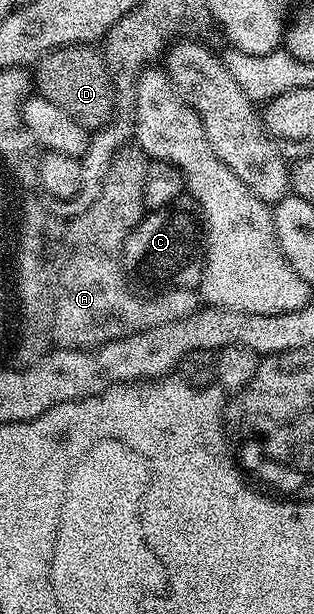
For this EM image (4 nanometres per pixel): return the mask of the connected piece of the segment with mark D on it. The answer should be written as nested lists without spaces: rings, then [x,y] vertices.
[[[73,44],[66,48],[56,48],[39,61],[34,68],[34,84],[39,95],[54,102],[61,110],[66,110],[75,122],[87,130],[103,128],[113,119],[116,111],[116,91],[104,57],[95,47]]]

